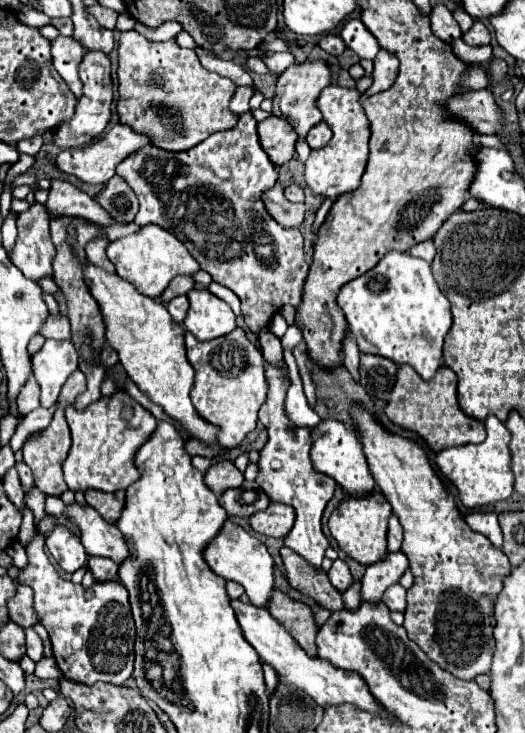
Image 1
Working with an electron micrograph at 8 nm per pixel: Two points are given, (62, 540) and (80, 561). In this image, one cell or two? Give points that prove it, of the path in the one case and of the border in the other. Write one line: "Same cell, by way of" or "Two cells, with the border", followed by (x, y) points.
Same cell, by way of (65, 547), (81, 555)

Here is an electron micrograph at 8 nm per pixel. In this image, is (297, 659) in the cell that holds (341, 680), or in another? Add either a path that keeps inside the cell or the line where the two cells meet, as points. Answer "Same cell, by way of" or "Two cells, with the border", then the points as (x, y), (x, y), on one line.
Same cell, by way of (319, 669)

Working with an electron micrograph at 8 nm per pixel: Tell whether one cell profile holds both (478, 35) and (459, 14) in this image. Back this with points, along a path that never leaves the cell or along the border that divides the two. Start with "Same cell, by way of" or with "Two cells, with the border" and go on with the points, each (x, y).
Two cells, with the border (463, 34), (466, 34), (472, 28), (472, 25), (475, 23), (475, 20)

